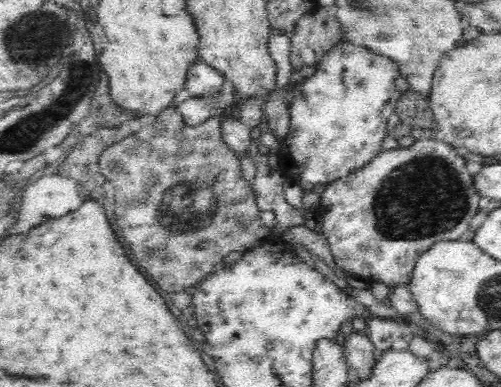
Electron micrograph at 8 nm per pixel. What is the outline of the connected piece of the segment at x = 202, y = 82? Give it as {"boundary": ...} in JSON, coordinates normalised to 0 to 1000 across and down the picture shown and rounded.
{"boundary":[[[395,147],[377,181],[367,248],[425,251],[451,230],[447,194]]]}

